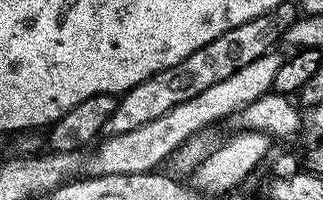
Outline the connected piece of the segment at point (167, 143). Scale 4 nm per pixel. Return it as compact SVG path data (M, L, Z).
M272 50L257 58L257 62L241 66L237 74L229 74L229 78L209 86L203 93L189 98L189 102L180 102L178 106L173 106L173 110L161 114L161 118L145 122L145 126L137 126L137 130L129 130L129 134L108 135L107 141L104 139L94 149L96 152L91 160L90 175L141 174L156 171L163 166L159 164L165 163L166 160L168 163L187 140L200 135L205 130L202 128L209 127L225 116L234 117L245 106L257 102L257 98L268 95L274 89L277 70L281 70L284 62L284 57L278 56L277 53L278 51Z

